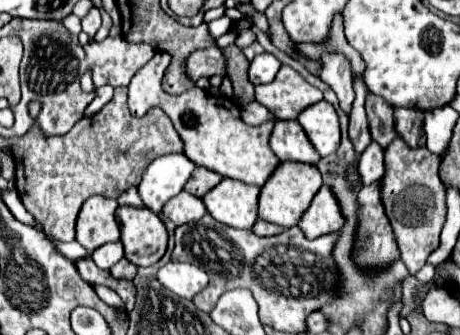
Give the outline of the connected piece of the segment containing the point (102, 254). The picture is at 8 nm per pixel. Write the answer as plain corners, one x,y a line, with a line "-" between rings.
117,241
117,243
105,243
103,247
99,247
99,249
95,249
91,253
91,259
95,261
95,265
101,267
101,269
105,269
105,271
111,269
121,257
123,257
123,245
121,245
121,241

